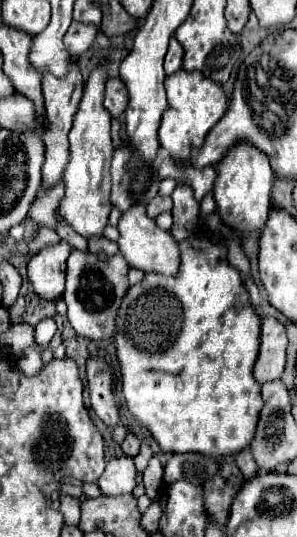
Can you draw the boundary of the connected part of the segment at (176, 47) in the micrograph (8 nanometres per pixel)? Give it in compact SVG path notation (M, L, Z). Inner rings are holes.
M171 38L169 50L167 50L167 56L165 56L165 72L167 72L167 76L175 74L183 66L181 62L183 62L183 48L175 38Z

